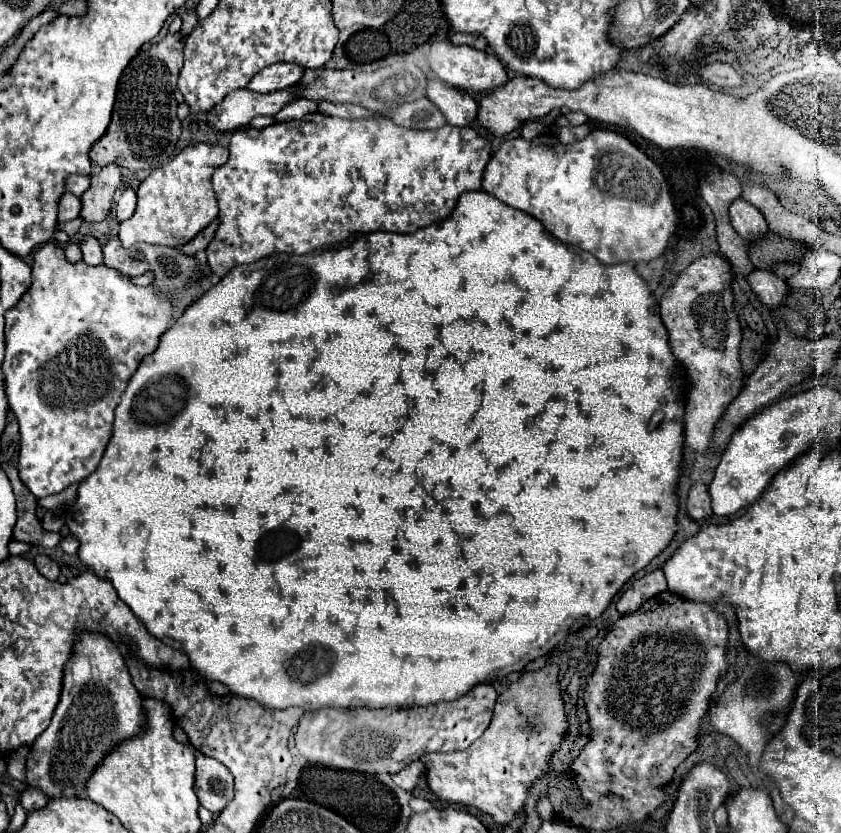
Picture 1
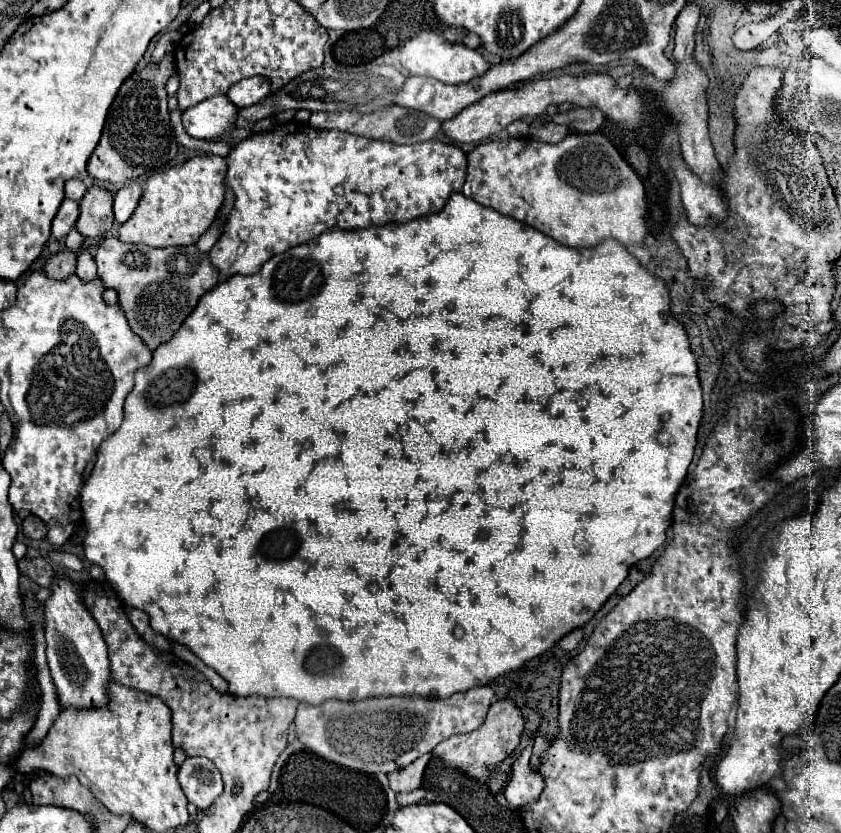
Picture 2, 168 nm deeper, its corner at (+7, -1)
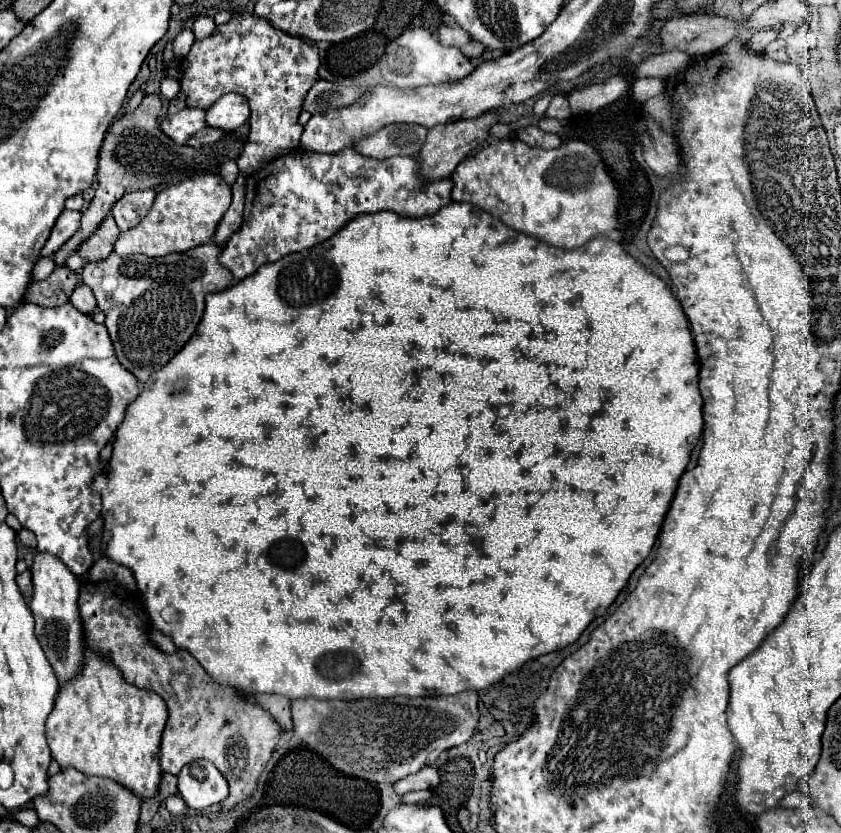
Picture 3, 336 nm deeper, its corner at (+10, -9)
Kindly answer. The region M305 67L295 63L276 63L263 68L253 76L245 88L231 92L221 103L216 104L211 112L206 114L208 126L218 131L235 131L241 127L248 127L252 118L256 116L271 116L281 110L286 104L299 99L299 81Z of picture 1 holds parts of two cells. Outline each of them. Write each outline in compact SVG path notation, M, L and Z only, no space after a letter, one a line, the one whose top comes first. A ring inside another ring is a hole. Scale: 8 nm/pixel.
M276 63L263 68L253 76L247 84L247 89L261 93L284 90L298 85L305 67L295 63Z
M298 85L265 93L250 91L247 87L237 89L206 114L206 121L209 127L218 131L235 131L248 127L256 116L275 117L286 104L299 99L299 90Z

